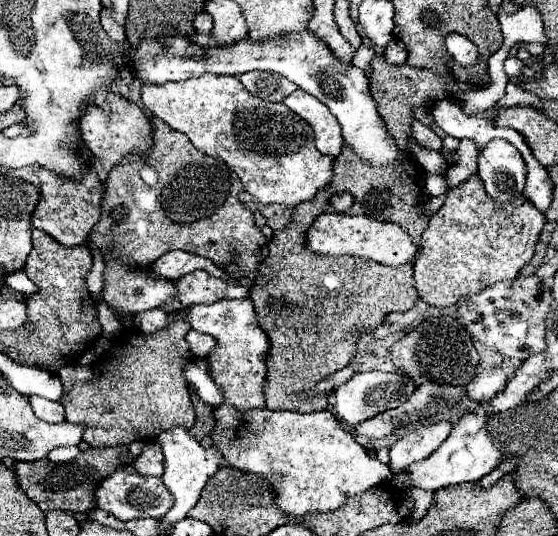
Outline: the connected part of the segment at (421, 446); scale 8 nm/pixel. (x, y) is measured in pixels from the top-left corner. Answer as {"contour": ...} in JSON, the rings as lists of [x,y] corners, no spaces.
{"contour":[[[437,422],[437,424],[425,424],[415,428],[413,432],[405,434],[401,440],[397,440],[391,446],[391,470],[405,470],[411,462],[427,458],[433,450],[437,450],[443,440],[447,440],[451,432],[451,422]]]}

